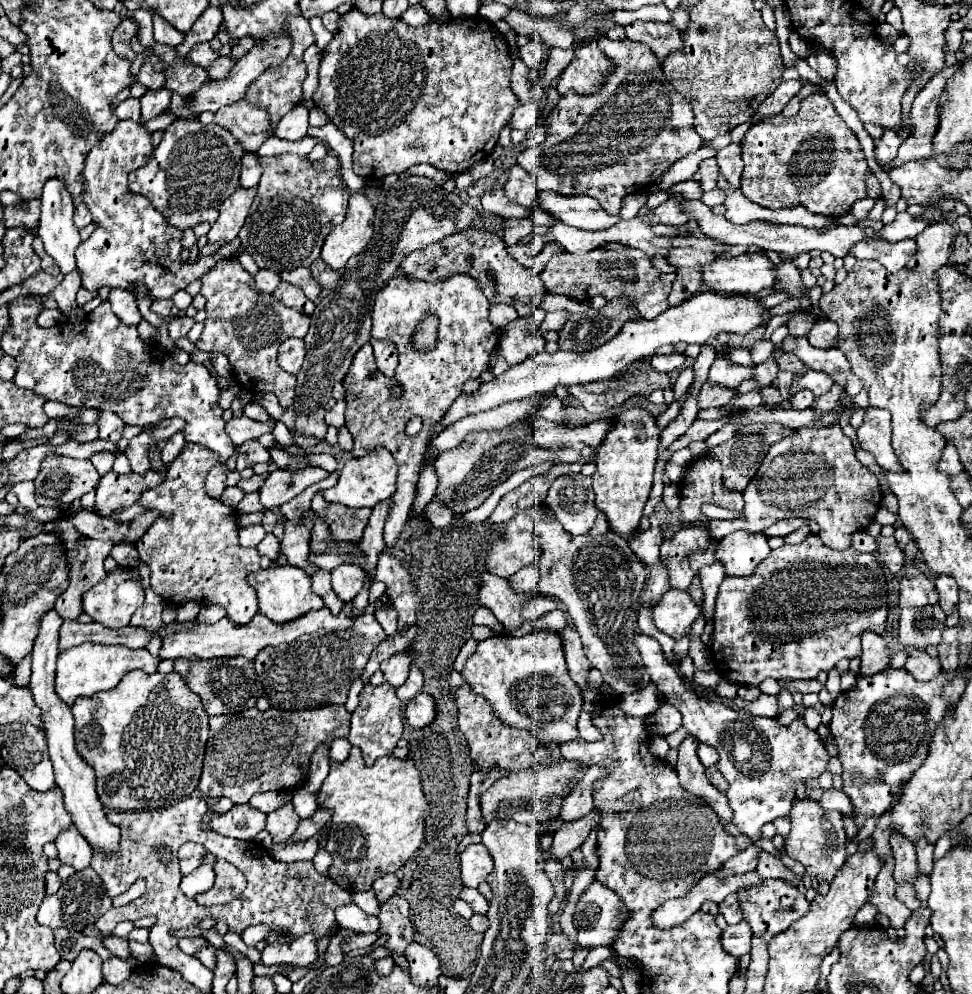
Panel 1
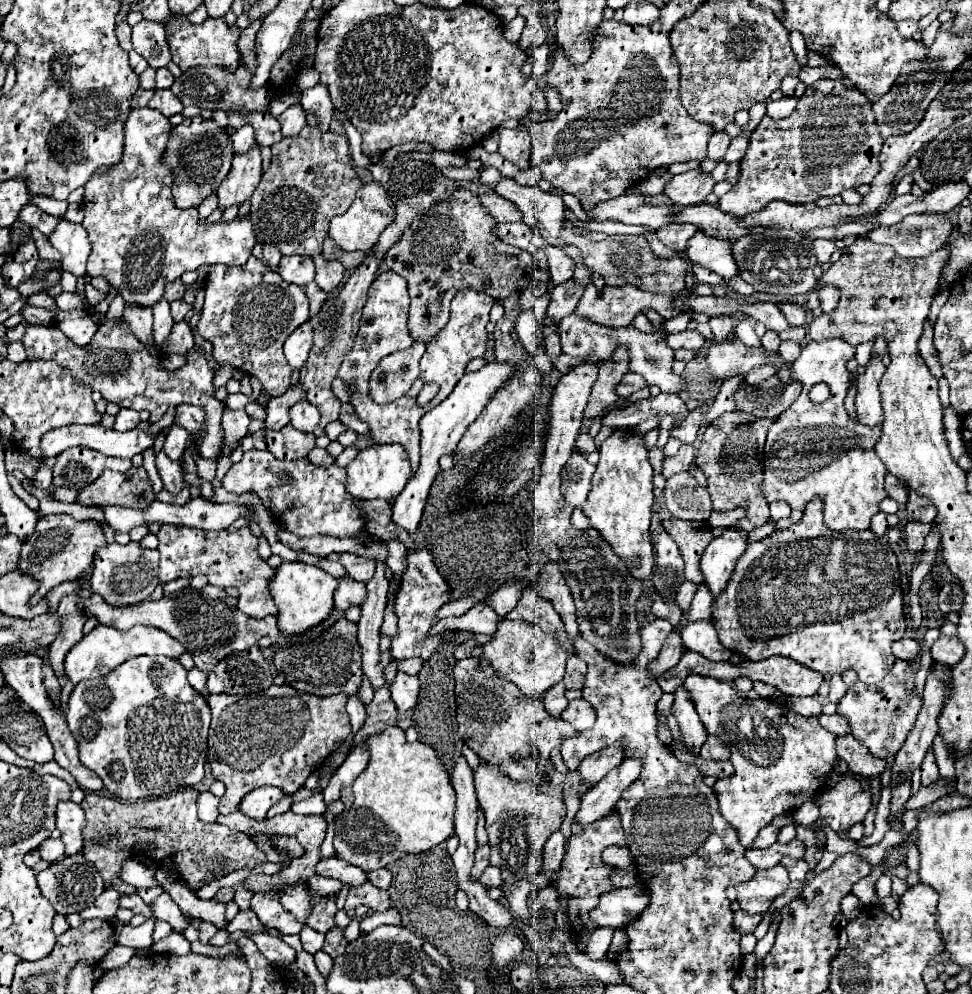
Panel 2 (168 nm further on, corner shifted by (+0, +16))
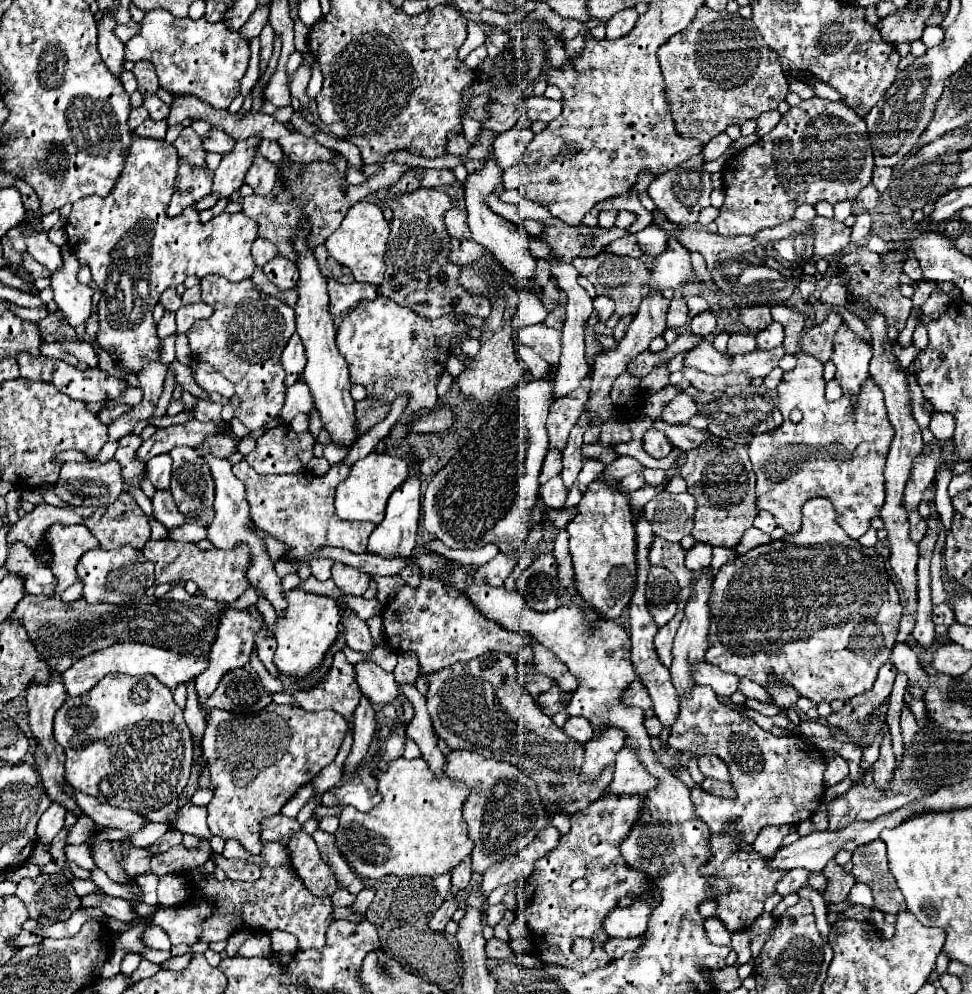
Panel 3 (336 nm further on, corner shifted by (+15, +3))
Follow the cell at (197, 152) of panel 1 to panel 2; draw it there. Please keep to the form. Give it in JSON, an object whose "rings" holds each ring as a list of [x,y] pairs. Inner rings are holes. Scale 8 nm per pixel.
{"rings":[[[184,118],[182,124],[174,126],[170,132],[170,140],[166,144],[162,164],[166,164],[174,176],[172,192],[178,208],[194,208],[200,206],[204,198],[214,194],[220,182],[230,172],[230,164],[234,158],[230,134],[226,128],[220,128],[214,118]]]}

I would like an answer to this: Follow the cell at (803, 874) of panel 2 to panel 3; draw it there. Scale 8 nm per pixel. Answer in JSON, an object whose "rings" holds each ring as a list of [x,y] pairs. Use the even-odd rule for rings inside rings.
{"rings":[[[791,869],[779,883],[777,883],[777,893],[779,895],[789,895],[789,893],[797,893],[801,887],[807,885],[809,879],[809,871],[807,869]]]}

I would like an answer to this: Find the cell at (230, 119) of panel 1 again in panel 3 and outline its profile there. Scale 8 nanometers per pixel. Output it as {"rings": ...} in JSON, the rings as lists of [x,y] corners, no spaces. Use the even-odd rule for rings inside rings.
{"rings":[[[257,153],[255,163],[253,163],[253,171],[247,171],[245,183],[253,187],[255,195],[267,195],[273,191],[275,179],[277,179],[277,165],[269,163],[267,159],[263,159]]]}

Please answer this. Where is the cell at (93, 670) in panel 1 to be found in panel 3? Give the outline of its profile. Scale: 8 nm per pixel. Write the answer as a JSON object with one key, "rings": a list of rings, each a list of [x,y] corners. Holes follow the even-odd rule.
{"rings":[[[115,643],[107,649],[101,649],[85,659],[79,659],[73,663],[71,669],[67,669],[63,677],[63,685],[69,695],[81,695],[87,693],[91,687],[95,687],[105,675],[111,673],[125,673],[125,675],[153,675],[163,685],[167,685],[171,691],[175,691],[177,685],[193,681],[199,673],[203,673],[209,667],[209,657],[195,657],[191,653],[179,653],[163,647],[153,647],[145,643]]]}

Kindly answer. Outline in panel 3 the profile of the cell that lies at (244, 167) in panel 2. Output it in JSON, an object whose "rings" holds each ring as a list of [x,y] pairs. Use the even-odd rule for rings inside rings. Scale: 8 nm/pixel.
{"rings":[[[249,137],[245,141],[235,141],[233,151],[225,153],[221,159],[221,165],[215,171],[213,179],[213,191],[221,193],[221,197],[229,199],[231,193],[243,185],[245,173],[253,165],[253,157],[257,153],[257,147],[263,137]]]}

